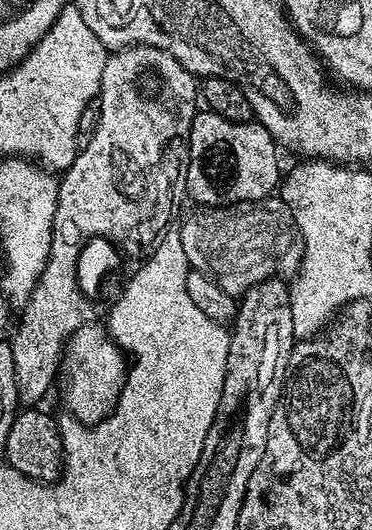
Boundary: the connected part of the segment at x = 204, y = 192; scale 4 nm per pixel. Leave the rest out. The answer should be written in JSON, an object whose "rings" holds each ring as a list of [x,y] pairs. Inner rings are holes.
{"rings":[[[209,111],[195,112],[186,172],[189,200],[198,201],[194,203],[202,207],[220,209],[271,196],[280,185],[278,152],[274,136],[257,120],[236,123]]]}

